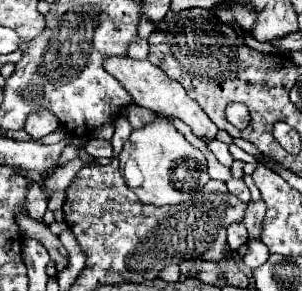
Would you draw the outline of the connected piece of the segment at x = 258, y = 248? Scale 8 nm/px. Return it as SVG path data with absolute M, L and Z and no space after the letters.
M250 239L250 241L248 241L248 251L246 251L242 263L244 263L248 269L256 269L256 267L260 267L262 263L266 263L268 255L270 255L270 253L268 253L266 245L264 245L260 239Z

